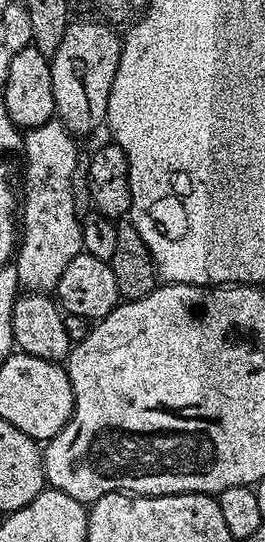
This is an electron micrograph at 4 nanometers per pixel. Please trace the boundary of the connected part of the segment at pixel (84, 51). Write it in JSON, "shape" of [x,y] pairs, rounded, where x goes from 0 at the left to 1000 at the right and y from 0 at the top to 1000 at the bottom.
{"shape":[[[347,33],[260,39],[238,74],[189,103],[208,216],[219,225],[226,218],[238,238],[275,251],[347,247],[396,231],[415,162],[430,155],[430,133],[445,133],[457,65],[411,42]]]}

